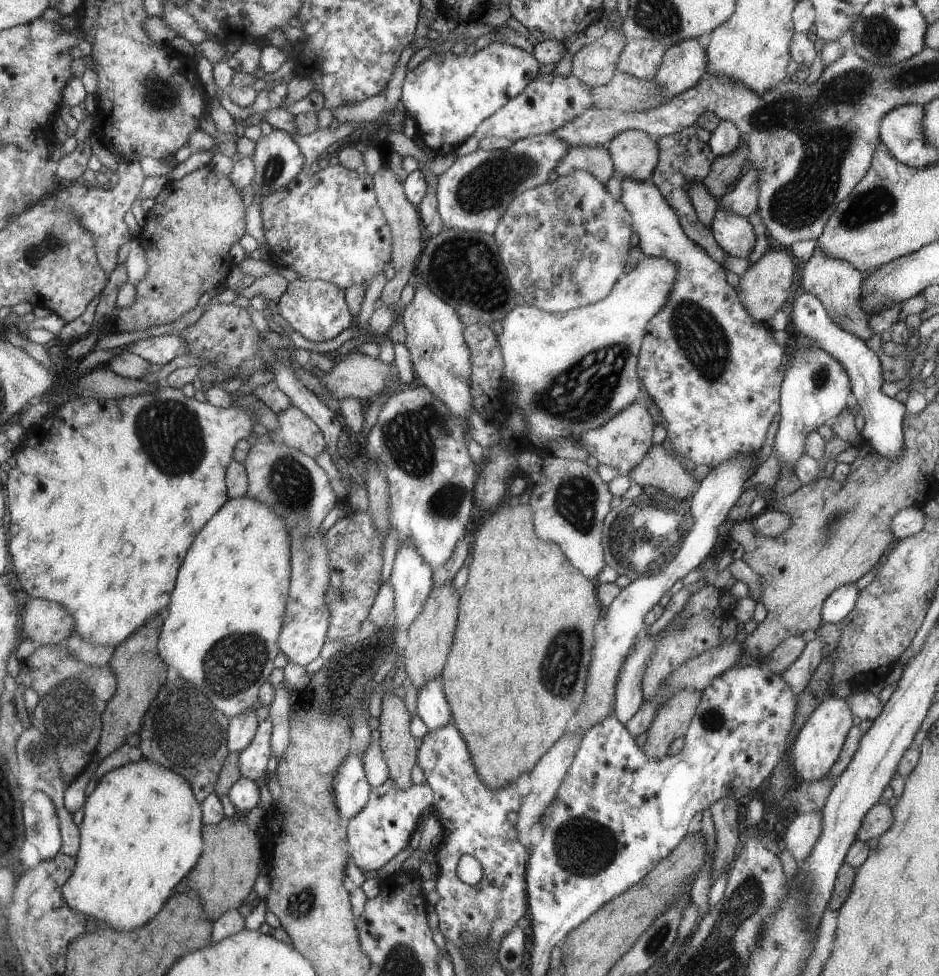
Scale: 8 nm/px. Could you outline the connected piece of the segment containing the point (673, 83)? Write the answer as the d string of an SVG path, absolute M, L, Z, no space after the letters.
M697 38L685 39L680 40L677 44L672 44L664 51L660 67L653 80L662 88L662 96L665 95L668 100L679 95L680 92L687 91L704 75L707 68L707 56L705 49L699 44Z

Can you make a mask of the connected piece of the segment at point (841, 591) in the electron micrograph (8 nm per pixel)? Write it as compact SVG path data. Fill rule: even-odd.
M855 583L836 588L820 608L821 624L839 623L856 603L858 590Z

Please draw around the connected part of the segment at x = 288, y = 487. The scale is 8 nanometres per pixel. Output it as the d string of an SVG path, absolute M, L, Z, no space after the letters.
M256 441L250 446L243 463L248 482L245 495L253 497L263 504L268 504L269 508L272 508L272 511L280 516L281 520L284 520L291 537L291 582L288 584L288 602L284 608L285 620L282 620L281 623L281 640L276 640L276 643L281 644L281 652L287 656L288 660L304 667L317 658L321 646L326 640L326 632L331 618L331 610L325 602L325 590L327 590L331 568L328 563L324 536L319 534L318 526L331 510L331 506L335 502L335 494L329 486L327 474L321 470L312 457L296 448L275 441Z

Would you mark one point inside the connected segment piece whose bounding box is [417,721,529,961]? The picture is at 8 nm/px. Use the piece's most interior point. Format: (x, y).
(473, 817)

